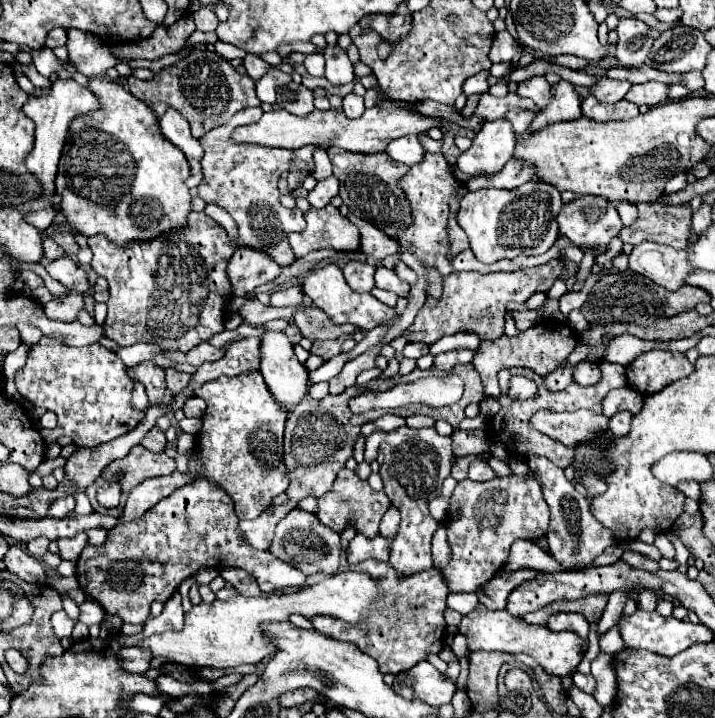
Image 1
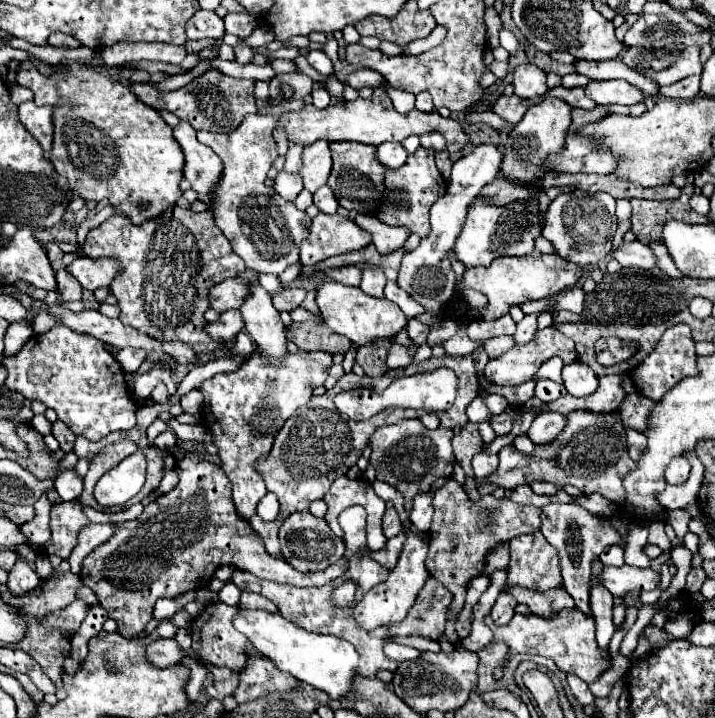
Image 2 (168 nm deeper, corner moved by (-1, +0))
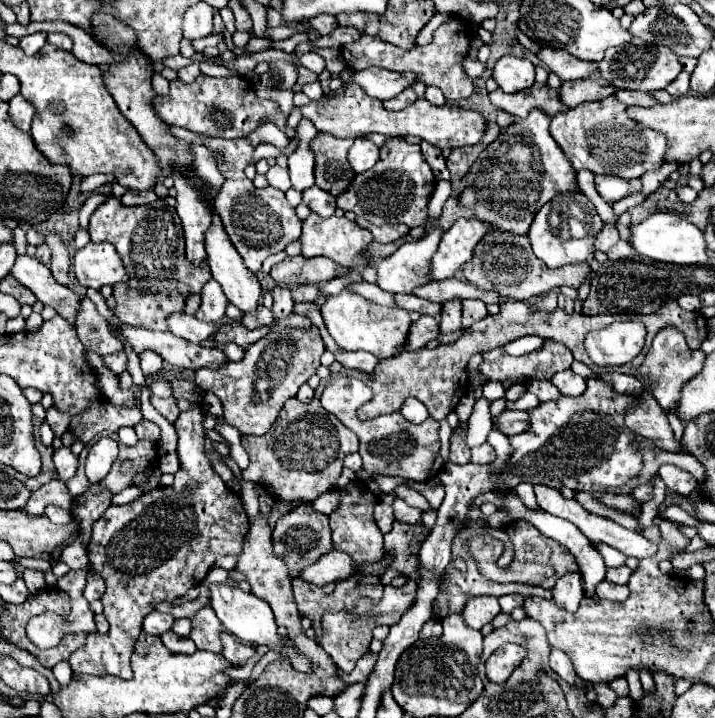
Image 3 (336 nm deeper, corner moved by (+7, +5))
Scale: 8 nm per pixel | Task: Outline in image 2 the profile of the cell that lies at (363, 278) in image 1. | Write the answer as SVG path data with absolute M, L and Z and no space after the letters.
M348 265L348 267L338 267L338 269L330 269L328 275L342 283L342 285L350 285L350 287L360 287L362 281L362 267L358 265Z

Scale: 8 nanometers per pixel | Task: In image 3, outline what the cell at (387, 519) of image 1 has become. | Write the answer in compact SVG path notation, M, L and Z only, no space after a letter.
M378 502L376 508L374 508L374 518L376 518L376 524L378 524L380 532L382 534L388 534L390 528L392 528L392 522L394 522L392 506L390 504L384 504L384 502Z

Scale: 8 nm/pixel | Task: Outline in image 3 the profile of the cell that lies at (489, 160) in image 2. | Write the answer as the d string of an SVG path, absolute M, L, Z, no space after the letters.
M430 222L426 226L424 238L416 242L406 242L392 256L380 260L376 264L376 284L394 294L410 294L414 288L428 284L430 272L430 256L434 256L434 248L438 248L438 240L442 230Z

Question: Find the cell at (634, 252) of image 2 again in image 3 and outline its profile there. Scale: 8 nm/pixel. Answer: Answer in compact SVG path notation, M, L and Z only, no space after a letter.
M602 226L602 230L594 238L594 248L608 252L608 248L612 248L618 240L620 240L620 236L618 236L618 230L614 226Z

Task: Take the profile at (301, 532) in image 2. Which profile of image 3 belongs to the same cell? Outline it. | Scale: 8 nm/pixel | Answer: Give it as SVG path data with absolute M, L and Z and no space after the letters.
M302 504L294 508L290 514L278 518L274 528L274 556L282 558L288 566L290 578L300 578L300 572L320 560L320 556L328 554L332 546L328 516L316 512L310 504Z

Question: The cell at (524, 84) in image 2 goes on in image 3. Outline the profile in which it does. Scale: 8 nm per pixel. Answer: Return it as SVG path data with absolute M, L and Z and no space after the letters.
M502 56L492 70L492 78L504 92L526 90L534 84L534 64L518 56Z

